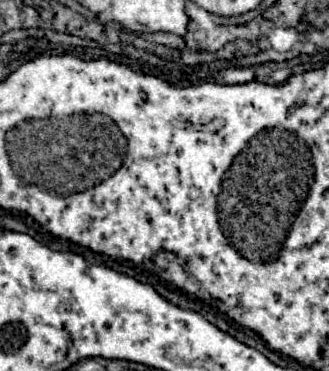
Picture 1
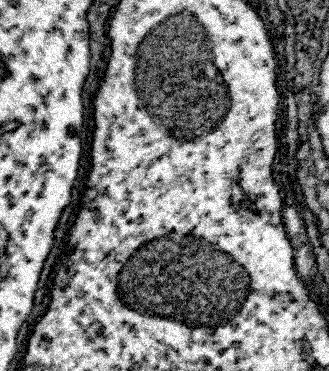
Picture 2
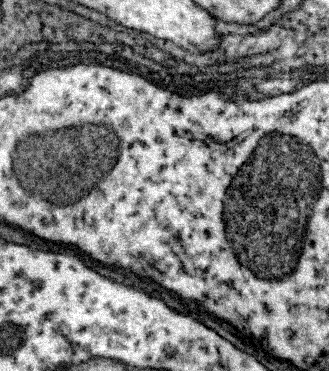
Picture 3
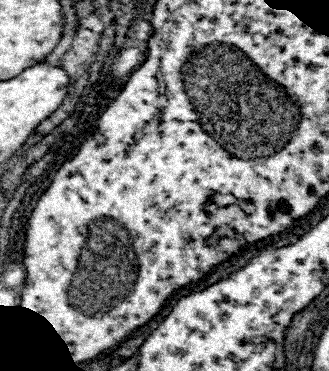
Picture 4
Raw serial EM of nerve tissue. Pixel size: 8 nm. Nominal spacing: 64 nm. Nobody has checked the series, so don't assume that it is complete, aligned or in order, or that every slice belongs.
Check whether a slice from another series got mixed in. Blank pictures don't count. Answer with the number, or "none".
none

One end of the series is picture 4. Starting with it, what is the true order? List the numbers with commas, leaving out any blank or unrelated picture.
4, 3, 1, 2

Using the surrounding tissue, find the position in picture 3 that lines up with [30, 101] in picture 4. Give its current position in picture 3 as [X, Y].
[184, 29]

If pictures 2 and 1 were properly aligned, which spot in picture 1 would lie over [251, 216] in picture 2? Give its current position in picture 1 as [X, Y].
[215, 110]

